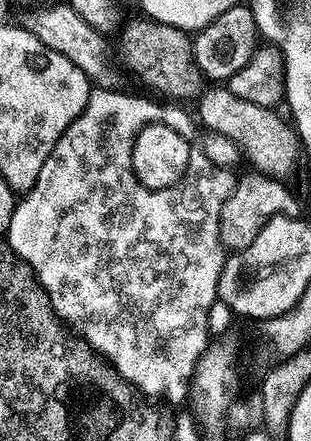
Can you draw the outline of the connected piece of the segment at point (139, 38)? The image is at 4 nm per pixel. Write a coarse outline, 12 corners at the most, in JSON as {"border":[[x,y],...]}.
{"border":[[151,19],[125,29],[125,63],[144,84],[199,98],[192,37]]}

